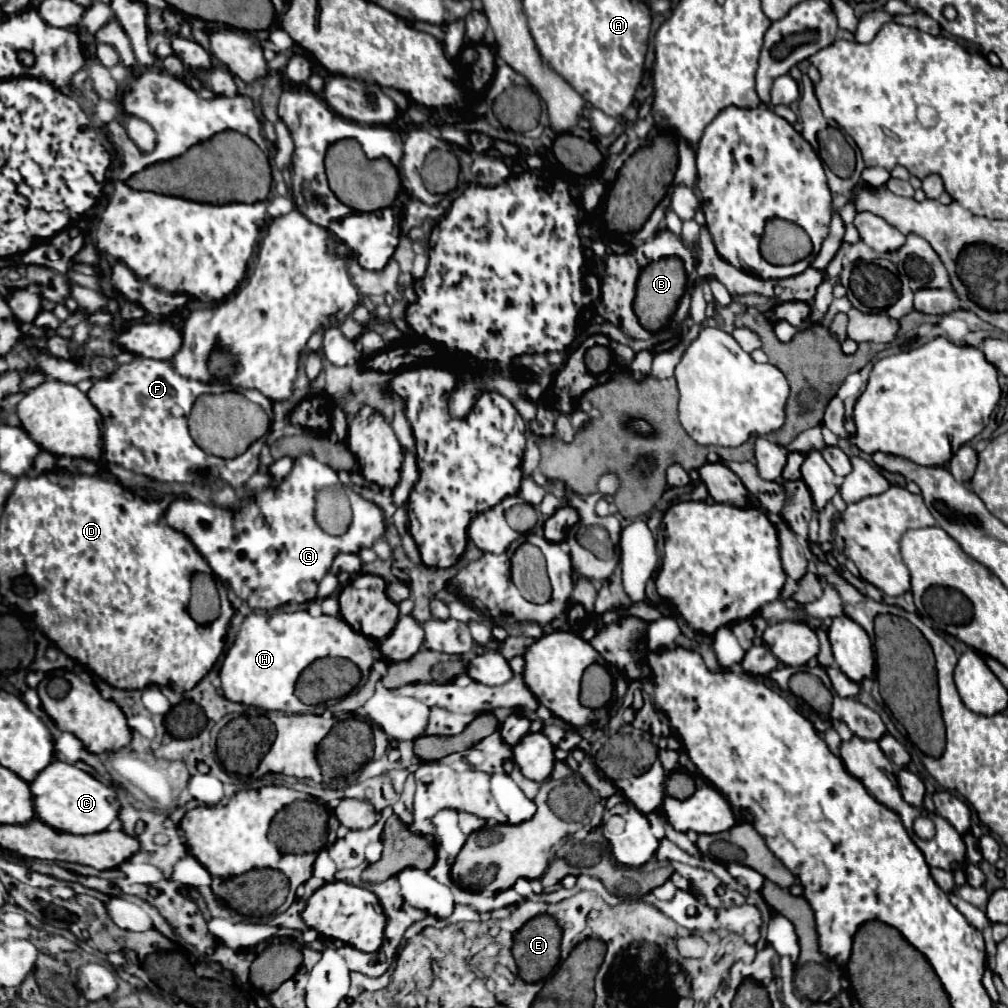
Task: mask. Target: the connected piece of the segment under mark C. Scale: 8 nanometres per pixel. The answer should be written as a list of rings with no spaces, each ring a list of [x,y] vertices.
[[[57,759],[51,761],[29,783],[29,787],[31,787],[37,819],[61,833],[89,835],[89,833],[105,831],[109,823],[117,819],[117,813],[119,813],[119,801],[113,787],[107,787],[101,781],[93,779],[89,773]]]

